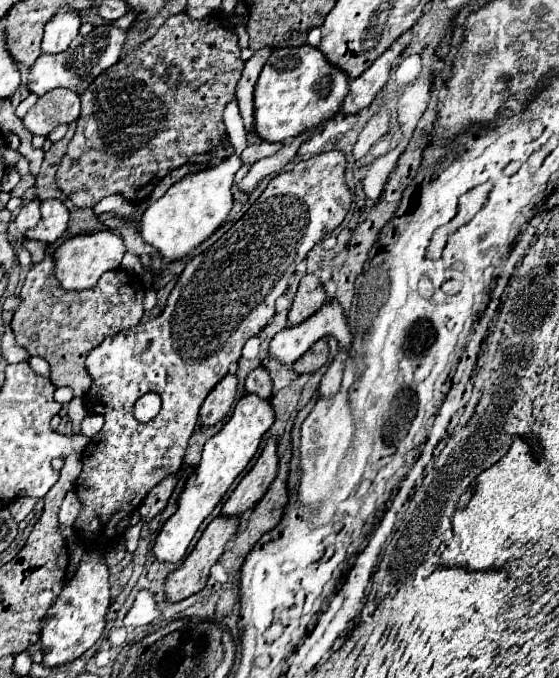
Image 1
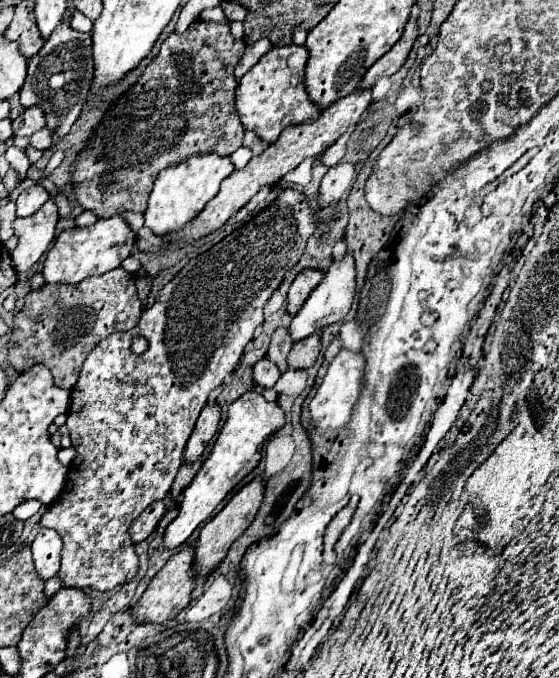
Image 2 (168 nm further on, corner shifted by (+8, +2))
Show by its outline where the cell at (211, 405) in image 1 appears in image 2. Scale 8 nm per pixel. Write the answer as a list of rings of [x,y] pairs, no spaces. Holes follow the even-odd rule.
[[[208,401],[208,405],[204,405],[198,421],[196,421],[196,427],[188,439],[188,445],[186,445],[186,453],[184,453],[184,459],[190,463],[190,461],[196,461],[206,445],[212,441],[212,437],[216,435],[218,431],[218,423],[220,423],[220,405],[216,401]]]

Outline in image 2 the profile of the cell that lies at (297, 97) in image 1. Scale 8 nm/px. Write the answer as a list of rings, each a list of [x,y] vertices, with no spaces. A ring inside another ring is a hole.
[[[300,45],[270,49],[238,83],[236,109],[244,129],[254,131],[262,141],[274,143],[282,129],[298,125],[320,115],[320,107],[310,101],[304,85],[304,69],[308,61],[308,49]]]

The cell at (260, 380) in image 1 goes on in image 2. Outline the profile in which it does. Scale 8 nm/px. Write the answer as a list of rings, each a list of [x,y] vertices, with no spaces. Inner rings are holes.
[[[260,359],[260,361],[254,365],[252,375],[254,375],[254,383],[256,383],[256,385],[260,385],[262,389],[270,389],[270,387],[274,387],[274,383],[278,381],[280,371],[278,371],[278,367],[276,367],[272,361]]]

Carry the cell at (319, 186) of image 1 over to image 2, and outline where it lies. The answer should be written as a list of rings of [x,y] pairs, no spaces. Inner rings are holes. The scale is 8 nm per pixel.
[[[282,189],[276,197],[276,201],[272,205],[268,205],[266,209],[262,209],[260,213],[256,213],[252,219],[248,219],[240,229],[234,229],[228,237],[224,237],[220,243],[216,243],[212,249],[192,257],[184,267],[182,271],[172,279],[168,281],[158,297],[156,297],[156,303],[146,309],[138,321],[136,327],[132,327],[130,331],[118,331],[118,333],[112,333],[108,339],[104,337],[104,341],[100,341],[96,345],[96,349],[92,349],[92,353],[88,353],[88,357],[84,359],[84,365],[80,369],[80,377],[78,377],[78,383],[76,387],[72,389],[72,405],[68,409],[68,421],[66,421],[66,427],[70,431],[70,437],[72,437],[72,443],[78,445],[76,447],[76,457],[74,461],[70,463],[68,467],[68,475],[66,475],[66,485],[64,485],[64,491],[60,495],[60,501],[56,501],[56,505],[52,505],[52,509],[48,509],[44,515],[42,515],[42,521],[40,525],[42,527],[50,527],[54,531],[58,531],[58,535],[62,537],[62,565],[60,565],[60,571],[58,571],[58,577],[62,579],[62,585],[64,587],[94,587],[98,591],[110,591],[126,581],[130,581],[136,571],[138,571],[138,557],[134,549],[134,543],[130,539],[128,533],[128,527],[130,523],[152,503],[152,501],[158,501],[158,499],[164,499],[164,495],[170,491],[170,485],[178,473],[178,467],[184,463],[184,449],[186,449],[186,441],[194,429],[194,423],[202,411],[202,407],[206,405],[208,397],[212,395],[212,391],[222,385],[224,377],[238,365],[242,353],[244,353],[244,347],[246,343],[254,337],[254,331],[256,327],[264,321],[264,305],[266,301],[270,299],[270,295],[278,289],[280,281],[284,279],[284,273],[288,269],[292,269],[302,253],[304,253],[304,247],[306,247],[306,241],[308,237],[320,227],[320,221],[318,221],[318,215],[312,211],[310,207],[310,201],[306,199],[304,193],[296,191],[296,189]],[[134,337],[144,337],[148,341],[148,349],[142,353],[142,355],[136,355],[130,345],[132,345],[132,339]]]

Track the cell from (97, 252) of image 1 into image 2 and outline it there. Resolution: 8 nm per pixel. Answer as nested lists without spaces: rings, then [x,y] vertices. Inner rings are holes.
[[[114,215],[110,219],[98,219],[90,227],[74,227],[62,231],[46,255],[42,275],[46,283],[80,283],[86,277],[108,273],[120,267],[120,263],[130,255],[134,241],[136,235],[130,231],[120,215]]]

